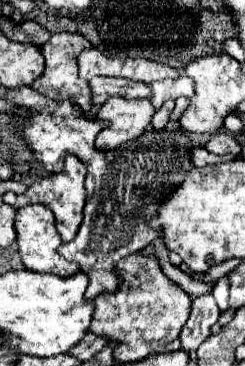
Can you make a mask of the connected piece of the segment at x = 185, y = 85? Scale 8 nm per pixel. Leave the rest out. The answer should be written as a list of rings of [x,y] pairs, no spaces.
[[[179,75],[177,79],[161,79],[151,83],[151,103],[155,109],[159,109],[167,99],[177,99],[177,97],[191,97],[191,93],[195,91],[195,83],[189,77]]]

